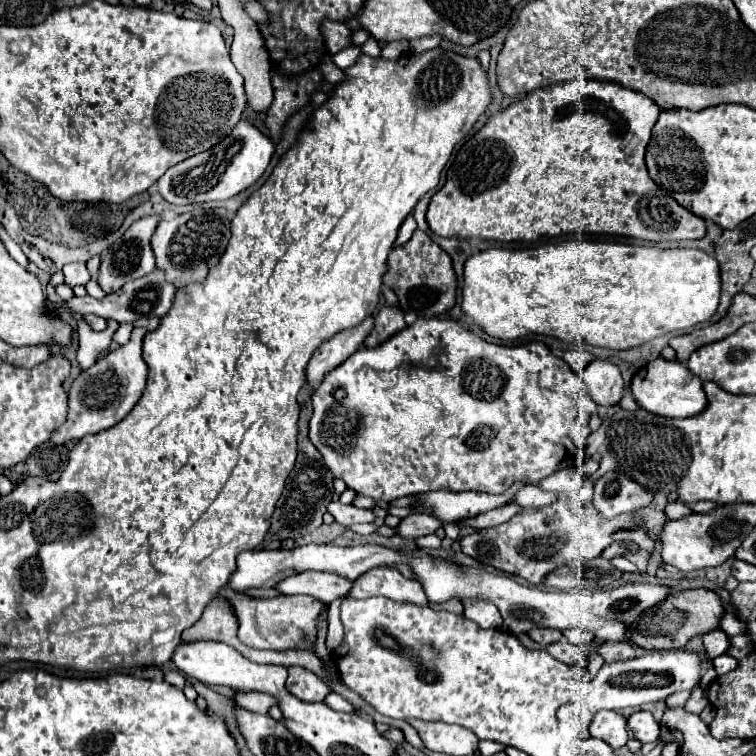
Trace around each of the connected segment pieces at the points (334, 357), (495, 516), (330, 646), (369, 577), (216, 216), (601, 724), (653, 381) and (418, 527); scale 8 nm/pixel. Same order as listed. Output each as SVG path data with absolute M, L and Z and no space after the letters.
M365 318L359 326L353 326L351 330L341 330L339 334L335 334L331 340L323 342L315 350L315 354L307 366L307 382L309 382L311 390L315 390L321 384L323 376L329 370L337 368L353 352L359 350L359 346L363 344L363 340L371 332L371 328L373 328L373 318Z
M509 502L509 504L501 506L501 508L495 508L495 510L487 510L483 514L477 514L475 518L467 518L467 522L455 522L455 524L459 528L469 526L469 528L475 528L475 530L479 530L479 528L491 528L491 526L499 526L499 524L507 522L519 510L521 510L519 506L515 506L513 502Z
M335 600L329 606L329 630L327 630L327 640L325 640L325 646L329 652L335 652L335 648L339 648L343 642L343 626L339 620L339 604L341 604L341 600Z
M373 568L367 574L361 574L351 588L351 598L369 598L369 596L385 596L395 602L427 606L427 596L417 580L405 578L395 568Z
M191 210L179 214L173 220L161 220L153 238L151 248L155 254L157 268L167 274L167 282L175 288L183 288L193 282L203 282L209 274L209 268L219 264L219 258L225 254L225 246L231 238L231 228L225 210Z
M601 710L591 720L591 736L605 740L613 750L627 744L627 722L619 712Z
M663 358L651 360L645 368L641 368L635 374L631 382L631 392L641 408L665 418L691 418L701 414L701 410L707 406L703 382L695 378L695 374L691 374L687 366L677 360L663 360Z
M413 514L413 516L407 516L401 520L399 534L405 538L417 538L417 536L433 534L441 526L443 526L443 522L439 522L439 518L431 518L427 514Z

